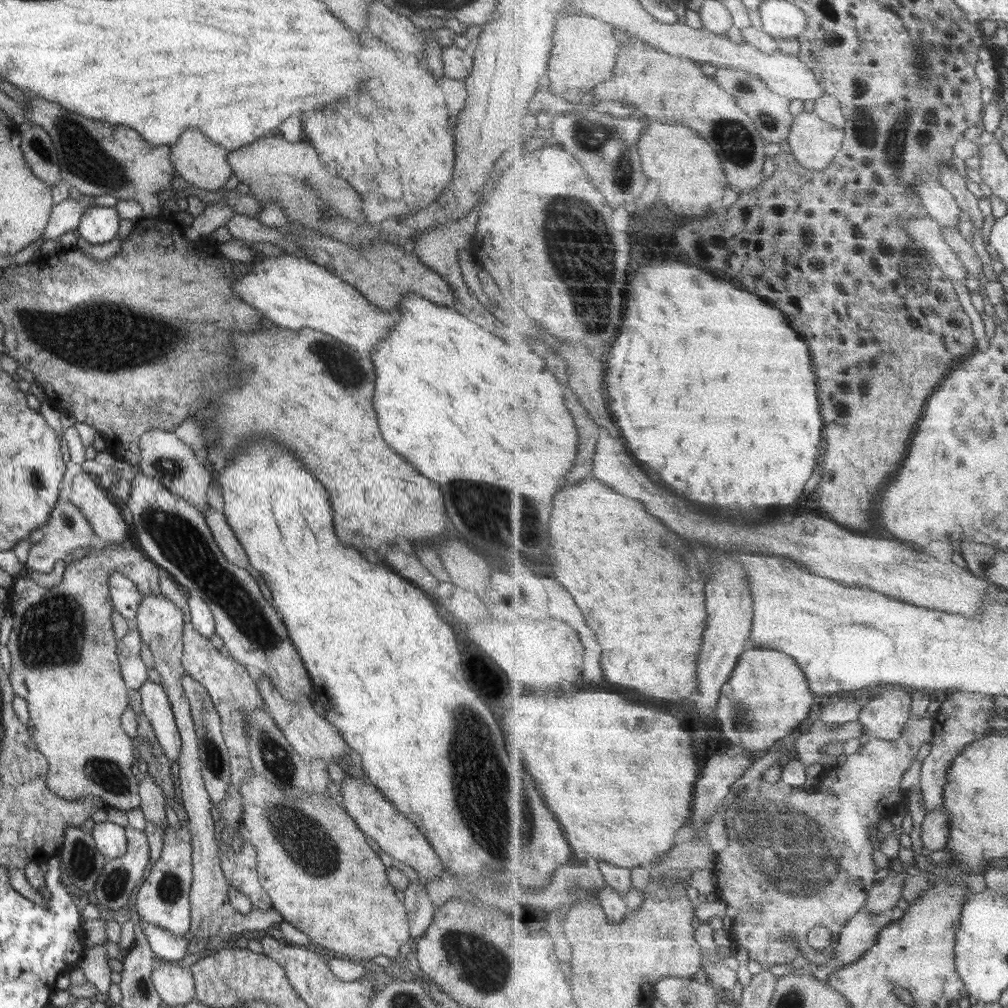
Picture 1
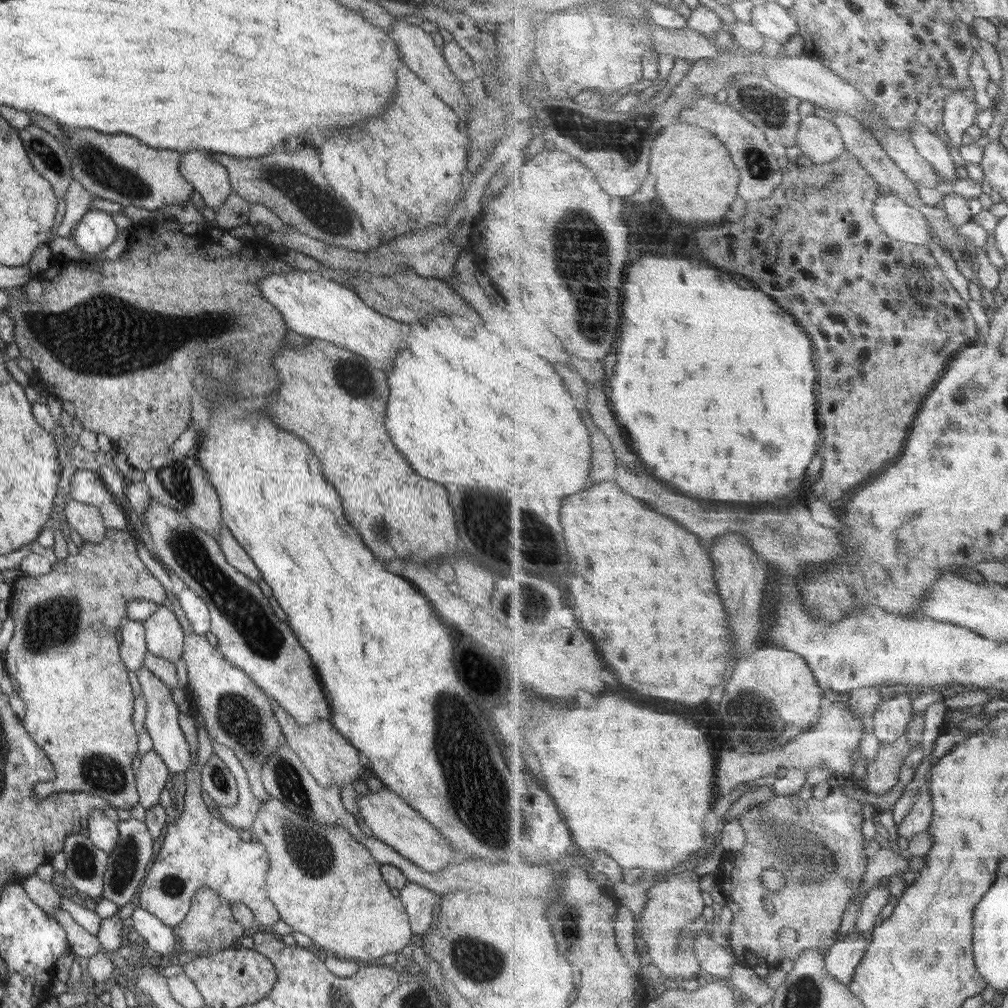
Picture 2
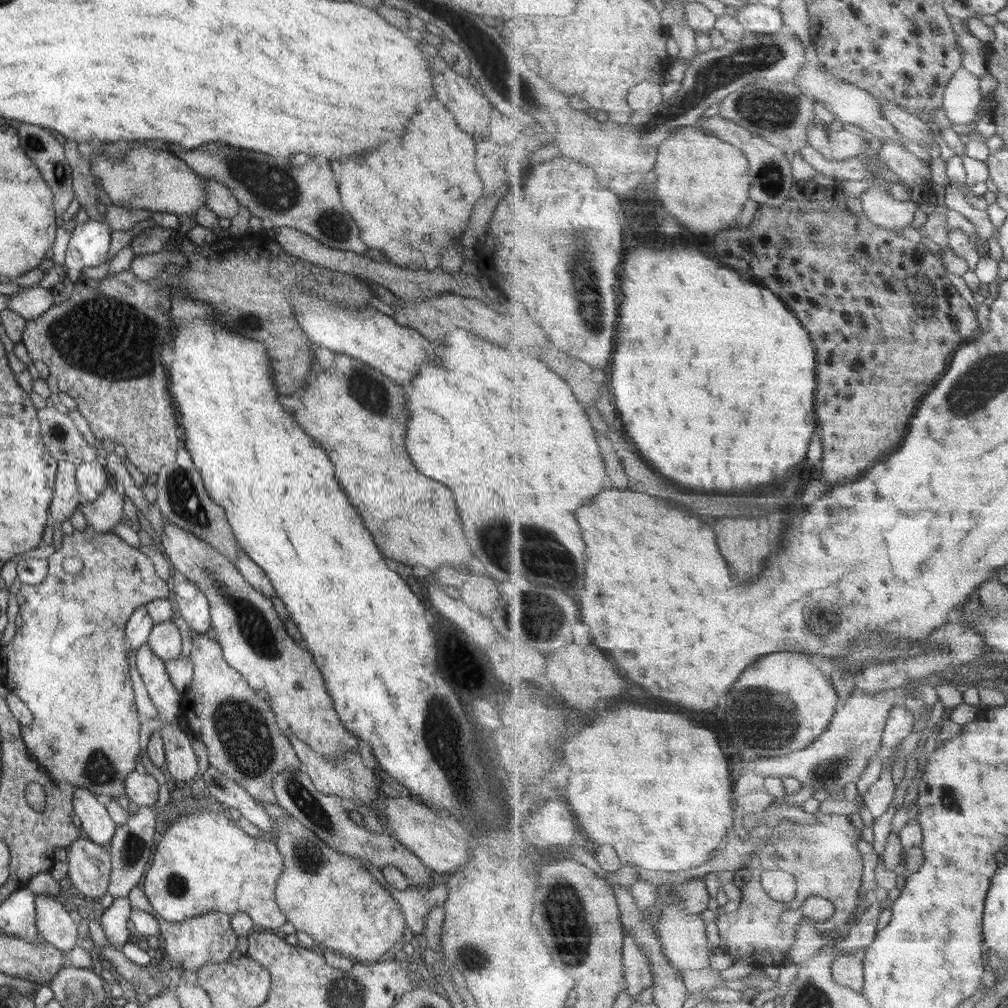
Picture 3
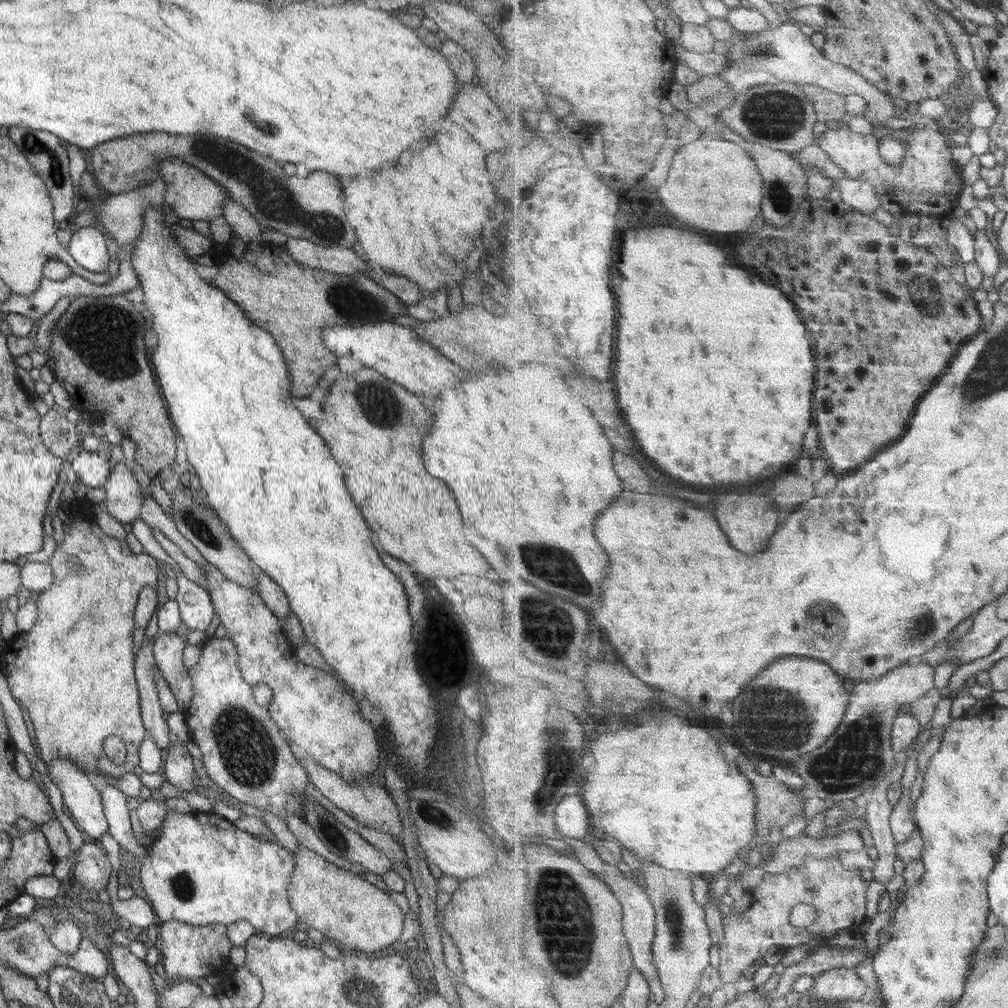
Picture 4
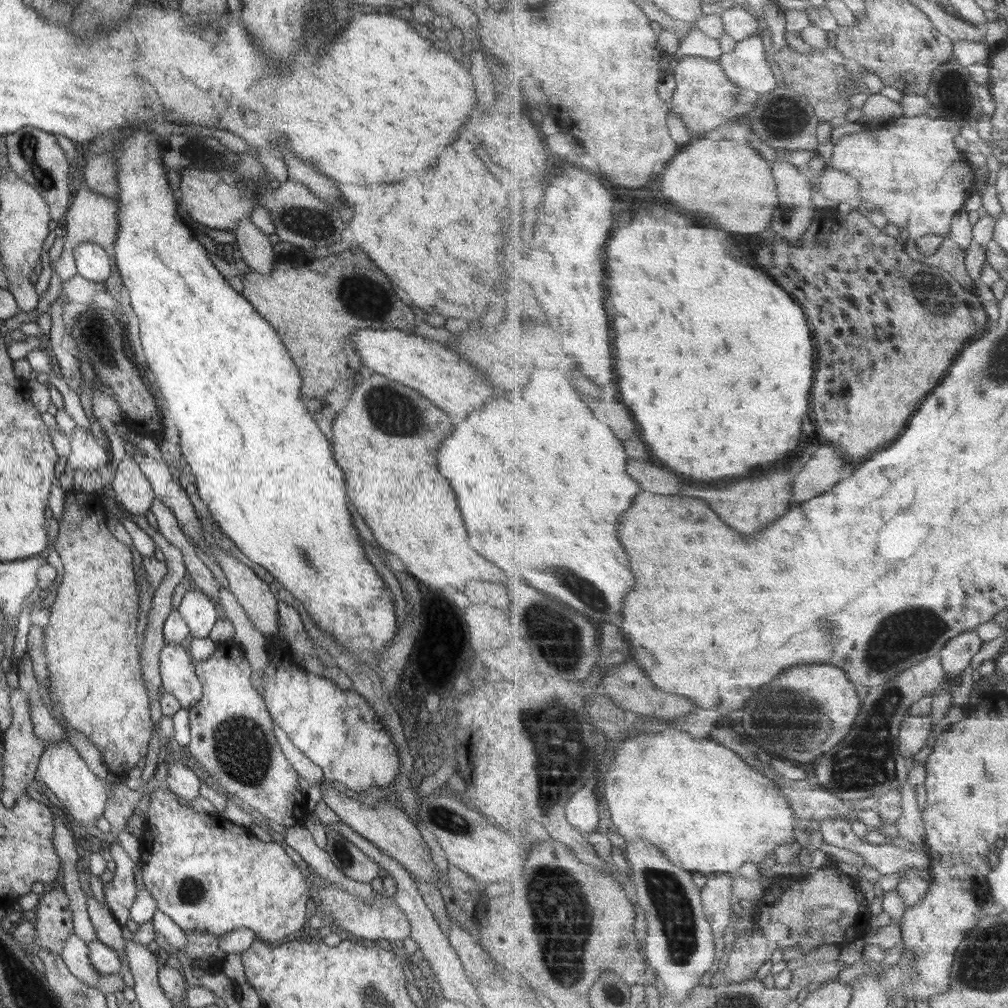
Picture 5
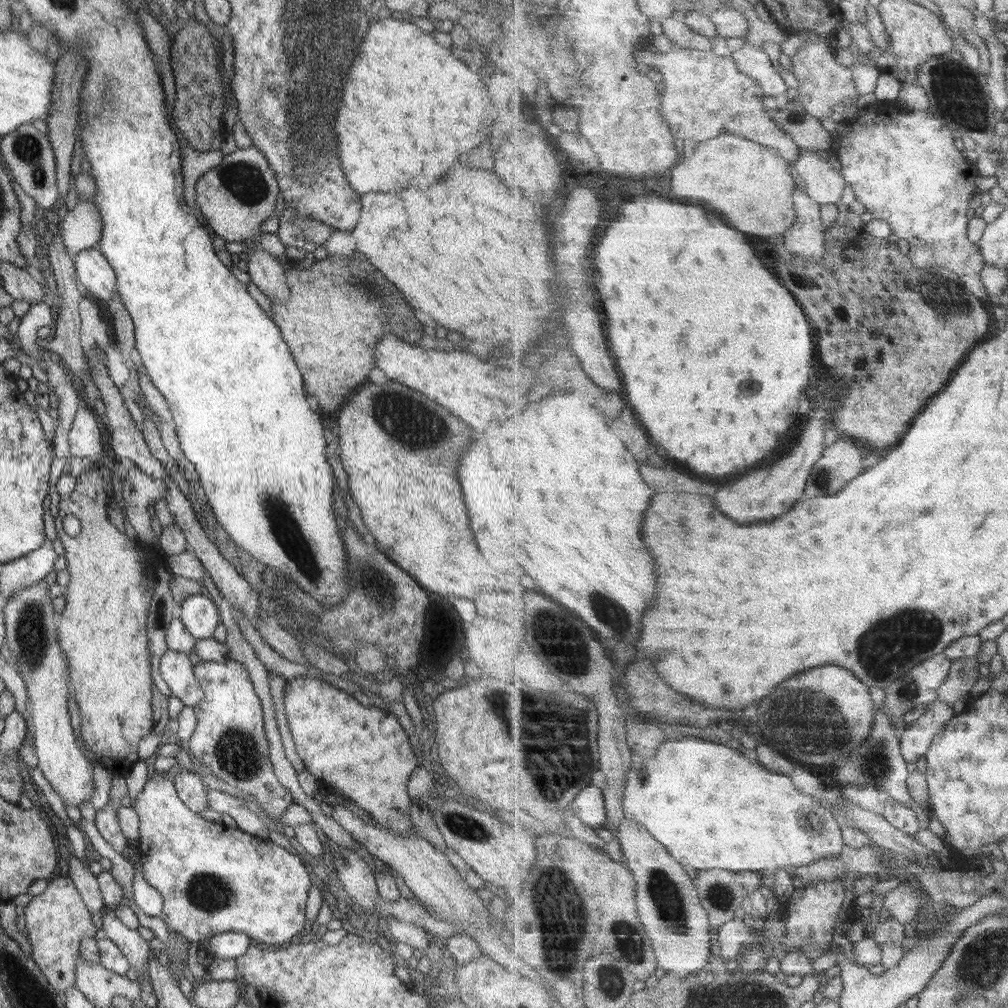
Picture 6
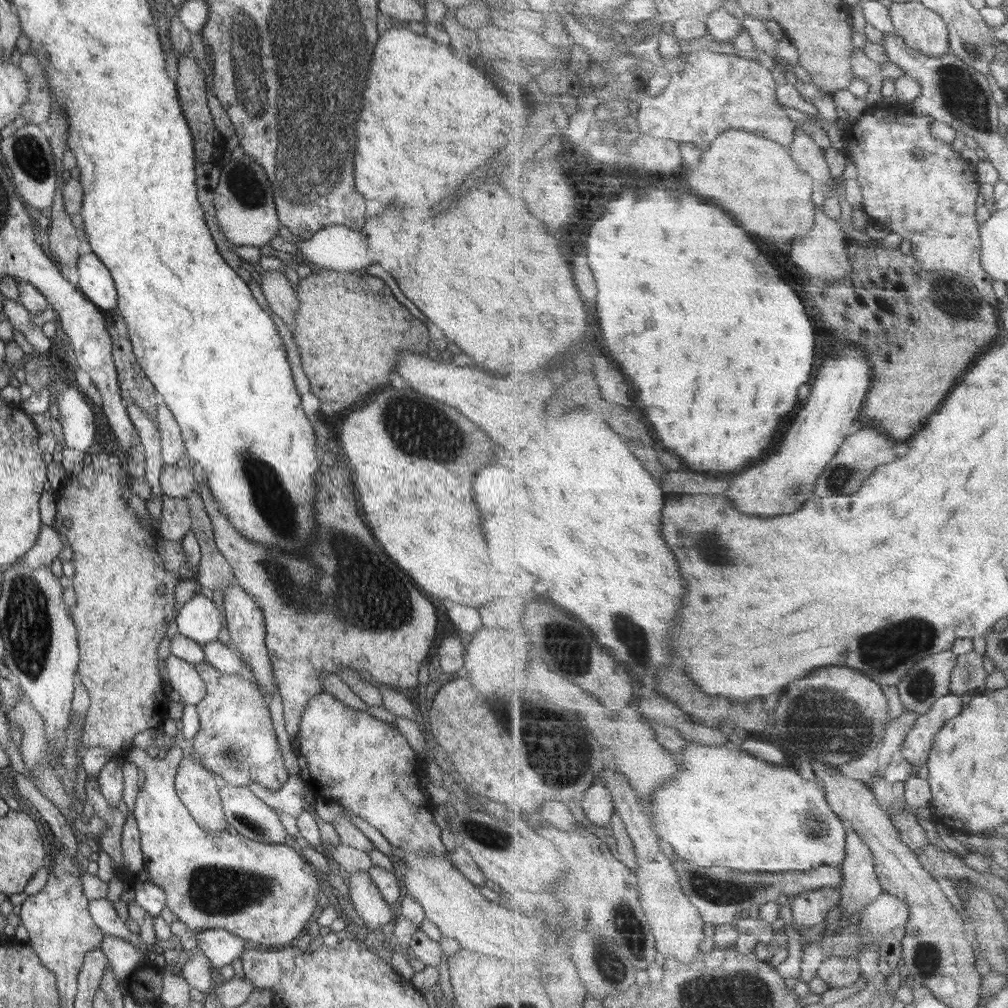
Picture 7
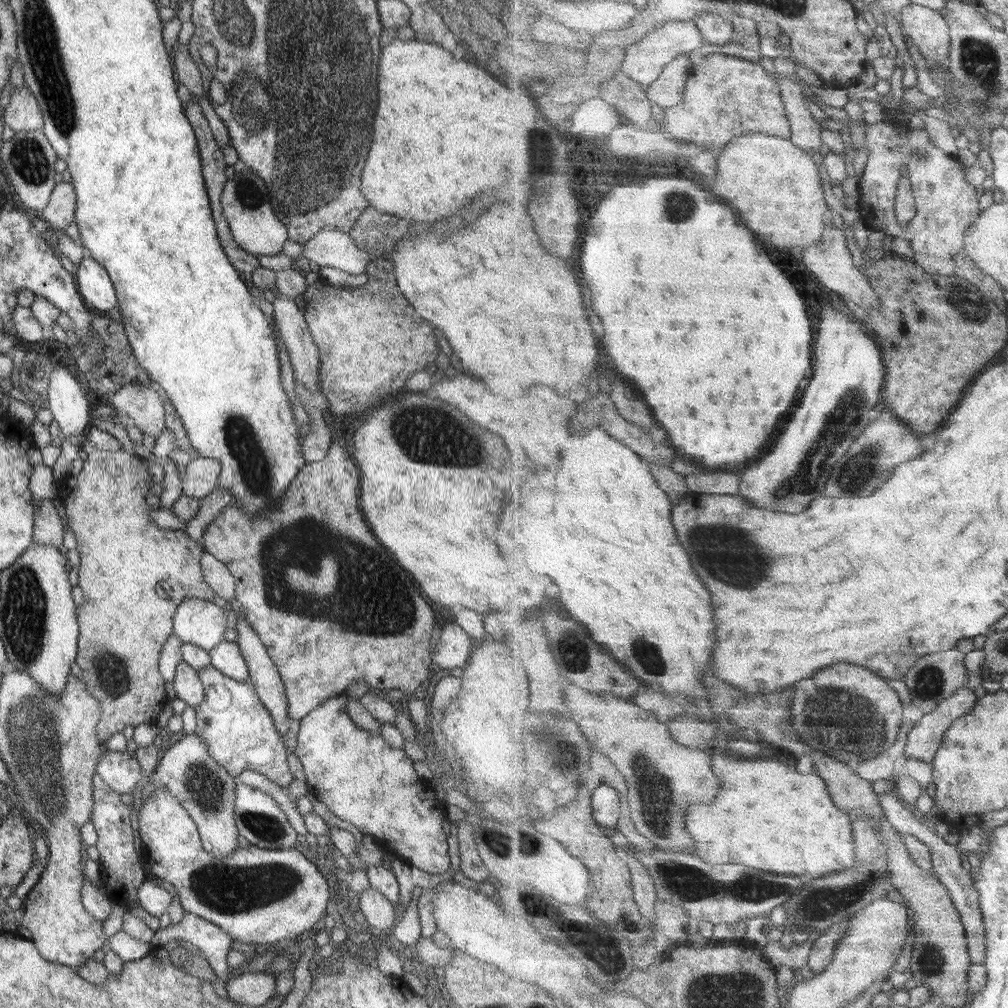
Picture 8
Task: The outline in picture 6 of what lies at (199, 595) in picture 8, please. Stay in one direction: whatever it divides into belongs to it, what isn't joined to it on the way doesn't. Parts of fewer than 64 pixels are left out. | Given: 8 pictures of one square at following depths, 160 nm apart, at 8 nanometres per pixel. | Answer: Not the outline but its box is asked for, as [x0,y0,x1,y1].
[54,461,154,777]

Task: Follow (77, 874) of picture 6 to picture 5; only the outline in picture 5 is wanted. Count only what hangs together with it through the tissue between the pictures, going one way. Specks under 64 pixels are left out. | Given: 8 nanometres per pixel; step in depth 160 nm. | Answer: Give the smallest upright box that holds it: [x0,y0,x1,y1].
[86,895,126,970]

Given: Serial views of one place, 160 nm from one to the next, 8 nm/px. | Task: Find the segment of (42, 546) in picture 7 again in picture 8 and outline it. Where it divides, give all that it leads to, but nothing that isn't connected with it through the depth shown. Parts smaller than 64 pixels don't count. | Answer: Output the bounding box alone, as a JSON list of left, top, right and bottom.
[32,499,63,545]

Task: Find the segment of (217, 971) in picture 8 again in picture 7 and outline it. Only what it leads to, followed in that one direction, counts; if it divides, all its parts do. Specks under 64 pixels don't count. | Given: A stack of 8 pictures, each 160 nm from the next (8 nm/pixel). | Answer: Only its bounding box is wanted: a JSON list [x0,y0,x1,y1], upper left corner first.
[194,928,244,971]

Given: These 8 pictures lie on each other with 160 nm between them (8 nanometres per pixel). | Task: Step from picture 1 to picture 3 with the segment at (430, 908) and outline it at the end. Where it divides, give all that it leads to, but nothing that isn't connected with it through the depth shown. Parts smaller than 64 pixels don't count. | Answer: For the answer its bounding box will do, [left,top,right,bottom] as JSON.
[385,883,449,933]

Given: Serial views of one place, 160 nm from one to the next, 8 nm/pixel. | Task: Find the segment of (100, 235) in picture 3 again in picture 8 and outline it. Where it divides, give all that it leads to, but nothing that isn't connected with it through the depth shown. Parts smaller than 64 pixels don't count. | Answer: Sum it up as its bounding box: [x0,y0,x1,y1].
[72,257,117,312]

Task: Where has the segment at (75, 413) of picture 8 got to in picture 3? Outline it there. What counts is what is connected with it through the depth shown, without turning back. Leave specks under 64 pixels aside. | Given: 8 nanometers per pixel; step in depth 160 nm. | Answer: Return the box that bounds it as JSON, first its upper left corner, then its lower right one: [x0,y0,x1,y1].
[75,460,108,502]

